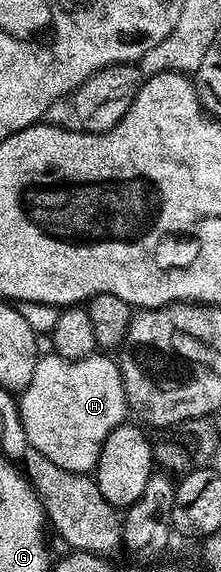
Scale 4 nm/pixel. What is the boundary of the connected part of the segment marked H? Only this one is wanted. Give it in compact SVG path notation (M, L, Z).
M55 354L41 356L30 382L19 393L20 425L26 438L62 470L91 473L102 442L106 442L110 430L125 423L124 415L129 415L119 363L108 356L111 355L93 354L81 360L67 360Z

